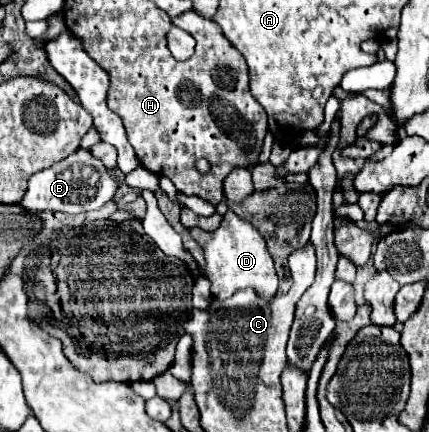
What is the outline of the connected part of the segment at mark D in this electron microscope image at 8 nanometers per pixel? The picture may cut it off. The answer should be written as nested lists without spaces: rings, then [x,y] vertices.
[[[228,211],[222,217],[222,223],[216,231],[202,231],[202,229],[190,229],[190,235],[198,241],[198,245],[204,251],[206,271],[204,277],[210,281],[210,293],[214,299],[230,297],[234,291],[252,287],[258,297],[268,299],[276,295],[278,291],[278,277],[274,269],[274,261],[266,249],[264,237],[250,225],[250,221],[242,221],[236,217],[234,211]]]

